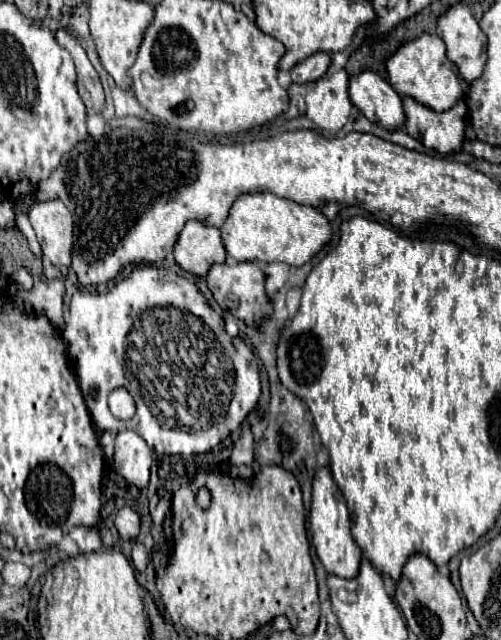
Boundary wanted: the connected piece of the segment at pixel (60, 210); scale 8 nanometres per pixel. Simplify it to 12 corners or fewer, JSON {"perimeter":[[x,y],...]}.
{"perimeter":[[39,201],[27,217],[43,257],[69,267],[73,219],[63,201]]}

